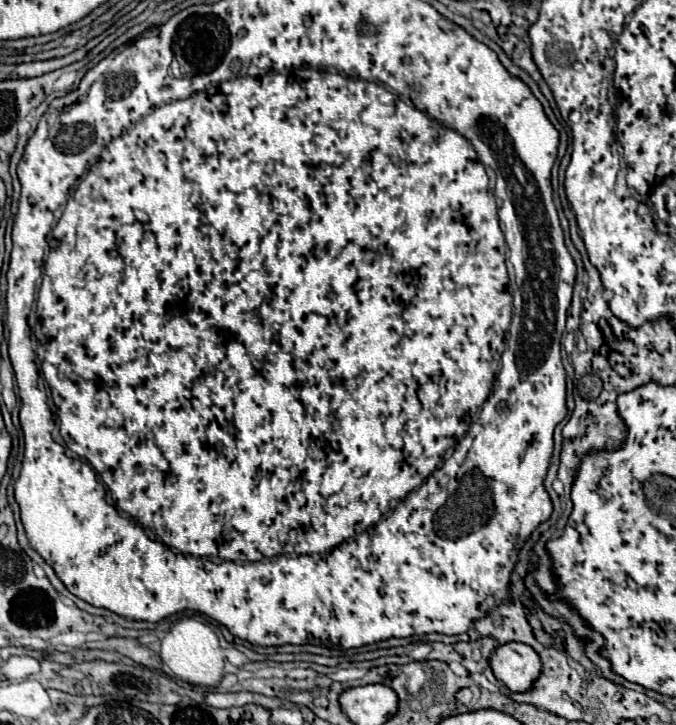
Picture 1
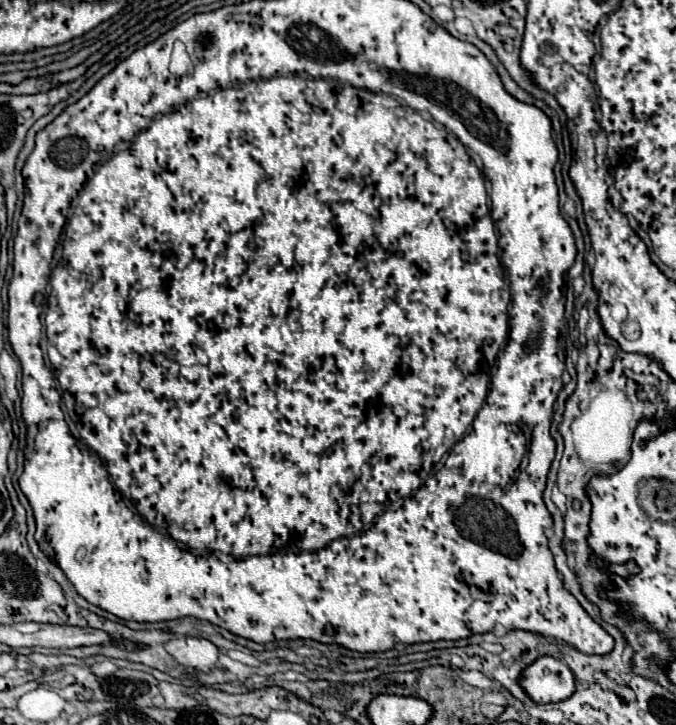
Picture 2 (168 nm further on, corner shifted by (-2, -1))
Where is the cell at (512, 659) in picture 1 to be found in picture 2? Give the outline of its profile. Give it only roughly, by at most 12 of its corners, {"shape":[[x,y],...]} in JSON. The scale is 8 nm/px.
{"shape":[[540,657],[524,669],[520,685],[536,703],[574,695],[570,667]]}

